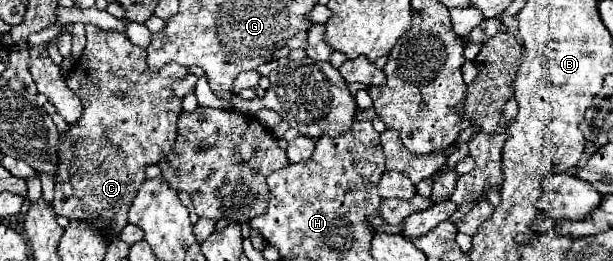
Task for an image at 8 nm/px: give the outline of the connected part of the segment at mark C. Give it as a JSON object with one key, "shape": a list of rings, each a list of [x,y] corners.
{"shape":[[[95,25],[87,27],[87,45],[83,57],[75,63],[71,75],[67,77],[67,85],[75,91],[81,99],[85,111],[83,117],[69,127],[65,135],[61,135],[61,149],[59,149],[59,171],[55,177],[55,199],[53,207],[57,215],[81,217],[83,221],[113,221],[113,233],[121,233],[127,225],[127,211],[129,205],[145,179],[145,167],[157,163],[165,153],[169,153],[175,131],[177,131],[177,117],[181,115],[181,99],[175,97],[171,85],[177,79],[187,75],[187,67],[181,65],[165,65],[161,73],[149,73],[147,69],[147,55],[141,47],[133,45],[123,33],[105,33]]]}

